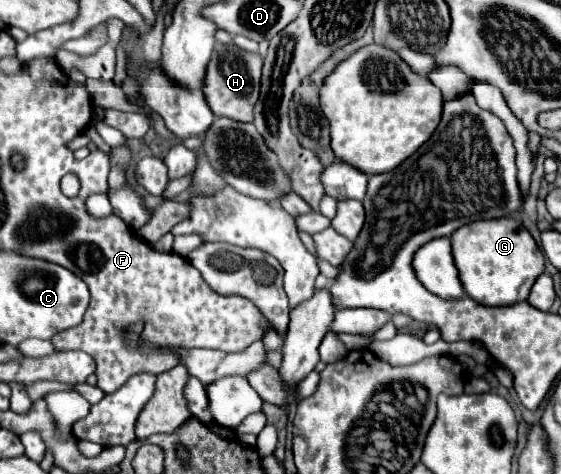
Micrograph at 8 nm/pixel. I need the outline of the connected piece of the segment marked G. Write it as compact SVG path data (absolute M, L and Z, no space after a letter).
M512 216L466 224L450 240L464 292L482 306L512 306L526 300L534 280L544 272L544 256L538 244L522 222Z

